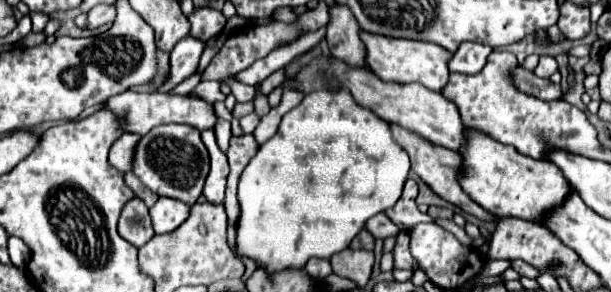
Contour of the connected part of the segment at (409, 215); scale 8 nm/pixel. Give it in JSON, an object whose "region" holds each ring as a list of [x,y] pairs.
{"region":[[[409,178],[401,198],[397,200],[397,204],[391,210],[385,212],[385,216],[391,218],[393,224],[397,224],[401,230],[409,230],[417,222],[431,222],[429,216],[425,216],[417,210],[415,198],[417,198],[417,182],[413,178]]]}

